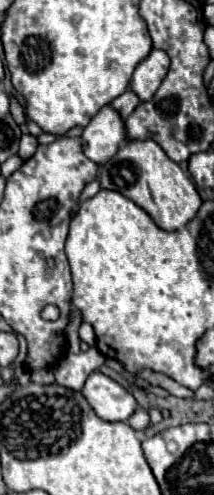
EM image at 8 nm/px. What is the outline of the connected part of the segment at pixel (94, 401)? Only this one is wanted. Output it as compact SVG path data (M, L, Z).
M92 372L88 376L82 394L94 412L108 422L128 420L138 406L128 390L124 390L118 382L104 376L102 372Z

